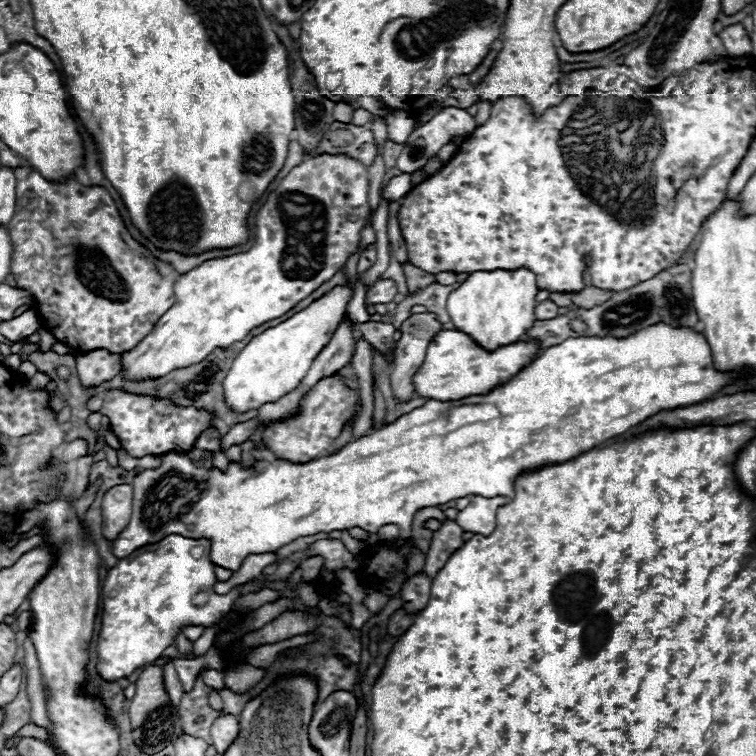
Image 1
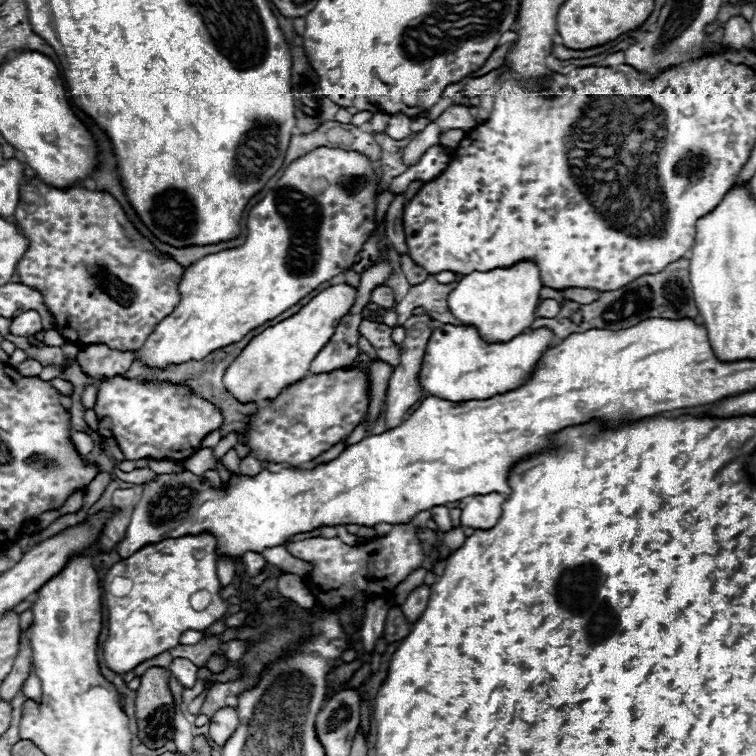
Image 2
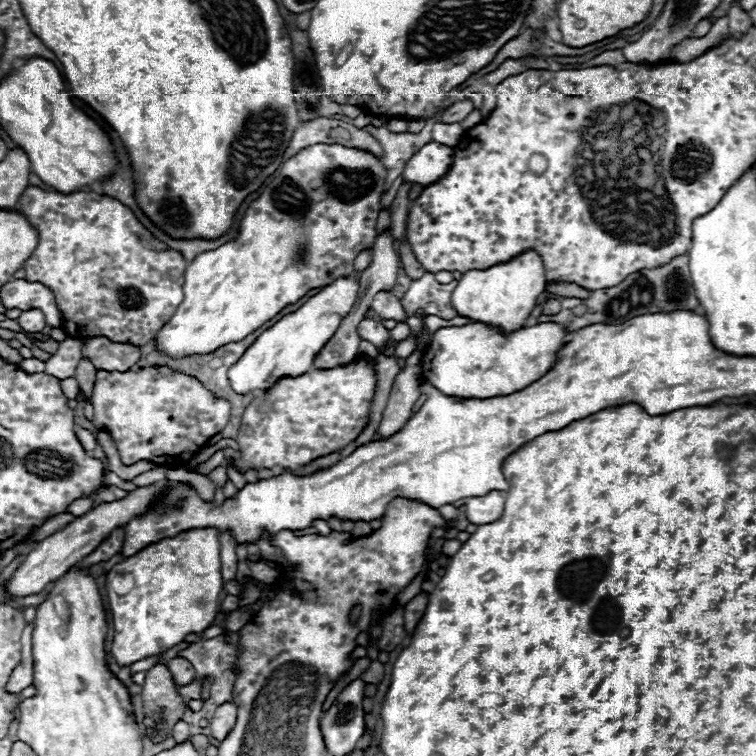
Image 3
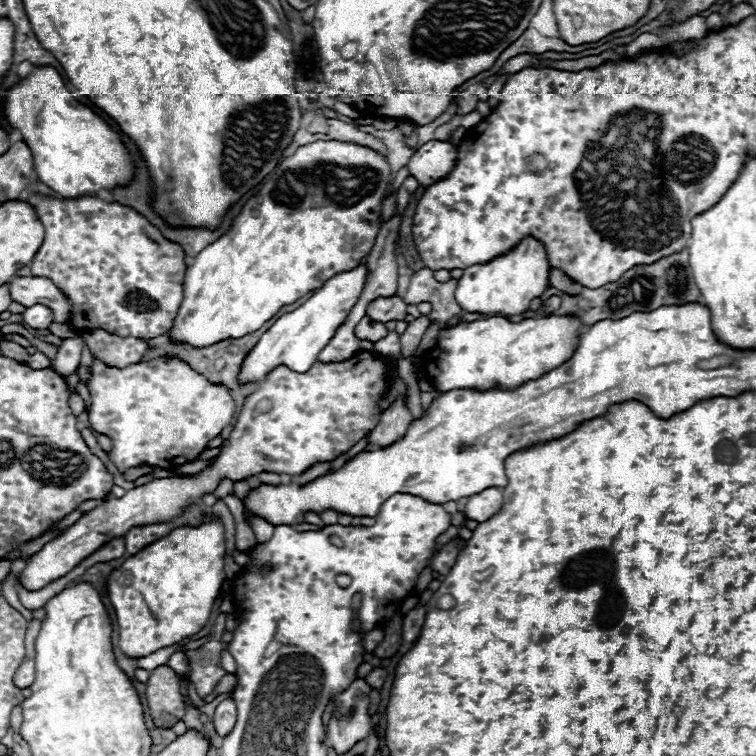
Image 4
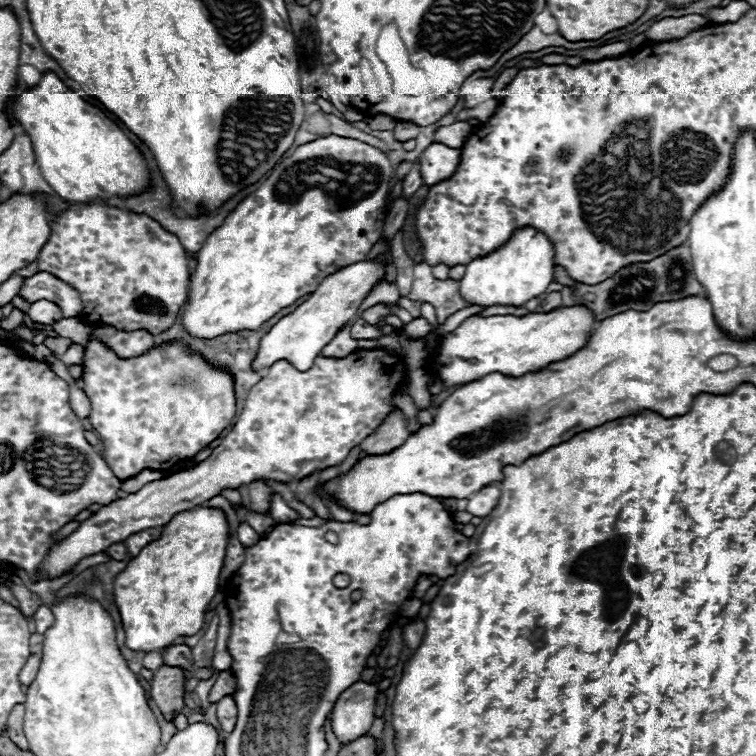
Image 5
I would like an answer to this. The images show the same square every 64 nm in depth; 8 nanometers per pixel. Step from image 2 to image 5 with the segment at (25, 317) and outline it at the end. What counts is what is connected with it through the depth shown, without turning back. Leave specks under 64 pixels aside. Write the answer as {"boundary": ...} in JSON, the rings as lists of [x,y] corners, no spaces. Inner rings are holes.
{"boundary":[[[48,300],[34,302],[26,314],[28,314],[28,318],[32,322],[38,322],[38,324],[54,324],[56,320],[62,318],[60,308],[56,304],[52,304],[52,302],[48,302]]]}

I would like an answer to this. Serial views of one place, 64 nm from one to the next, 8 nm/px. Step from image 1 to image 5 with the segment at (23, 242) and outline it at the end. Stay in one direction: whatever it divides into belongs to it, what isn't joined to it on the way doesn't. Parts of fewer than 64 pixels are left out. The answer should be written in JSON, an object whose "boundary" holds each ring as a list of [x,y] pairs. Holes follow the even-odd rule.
{"boundary":[[[88,202],[70,204],[54,220],[50,220],[48,226],[50,238],[36,258],[38,272],[50,272],[80,294],[82,314],[78,318],[84,324],[104,324],[124,332],[146,330],[152,336],[174,324],[188,294],[188,258],[178,238],[168,234],[158,222],[146,214],[126,212],[100,202]]]}

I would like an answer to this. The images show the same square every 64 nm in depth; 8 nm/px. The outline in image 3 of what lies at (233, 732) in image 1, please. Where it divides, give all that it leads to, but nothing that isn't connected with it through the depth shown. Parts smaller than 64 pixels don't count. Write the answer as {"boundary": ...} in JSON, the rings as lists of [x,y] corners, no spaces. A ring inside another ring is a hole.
{"boundary":[[[226,702],[226,704],[216,708],[216,712],[214,712],[212,720],[210,720],[210,734],[218,742],[222,742],[232,732],[234,724],[236,724],[236,706]]]}

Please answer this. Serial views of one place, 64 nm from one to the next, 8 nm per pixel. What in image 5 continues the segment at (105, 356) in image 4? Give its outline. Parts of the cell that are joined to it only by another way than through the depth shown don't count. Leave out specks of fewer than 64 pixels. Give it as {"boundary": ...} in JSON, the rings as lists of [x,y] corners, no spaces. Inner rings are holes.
{"boundary":[[[96,326],[94,332],[90,334],[90,340],[100,340],[106,344],[108,350],[112,350],[118,358],[136,358],[144,354],[152,346],[152,336],[146,330],[136,330],[136,332],[120,332],[110,326]]]}

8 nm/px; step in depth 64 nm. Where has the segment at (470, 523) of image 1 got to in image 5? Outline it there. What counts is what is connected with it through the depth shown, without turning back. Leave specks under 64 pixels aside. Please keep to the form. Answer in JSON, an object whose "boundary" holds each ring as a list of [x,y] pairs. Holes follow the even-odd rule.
{"boundary":[[[494,484],[484,486],[480,492],[470,496],[466,512],[470,512],[472,516],[478,516],[478,518],[486,518],[496,508],[498,500],[500,500],[500,490]]]}

